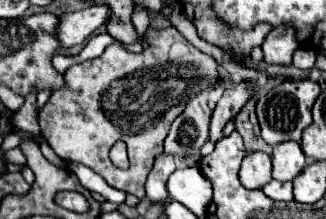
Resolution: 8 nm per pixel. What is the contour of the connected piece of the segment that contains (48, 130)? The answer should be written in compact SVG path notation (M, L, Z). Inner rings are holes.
M167 27L161 31L149 29L145 33L145 41L149 45L141 53L129 53L119 41L115 41L103 51L101 57L71 65L63 75L63 87L53 91L51 99L39 113L41 133L61 159L77 161L91 167L111 187L137 195L139 199L145 197L145 179L155 163L155 157L163 151L163 141L175 117L179 117L185 111L187 103L197 93L201 93L203 89L211 89L221 81L219 63L213 57L195 49L175 27ZM115 141L123 141L127 145L127 171L113 167L109 159L109 149L115 145Z

